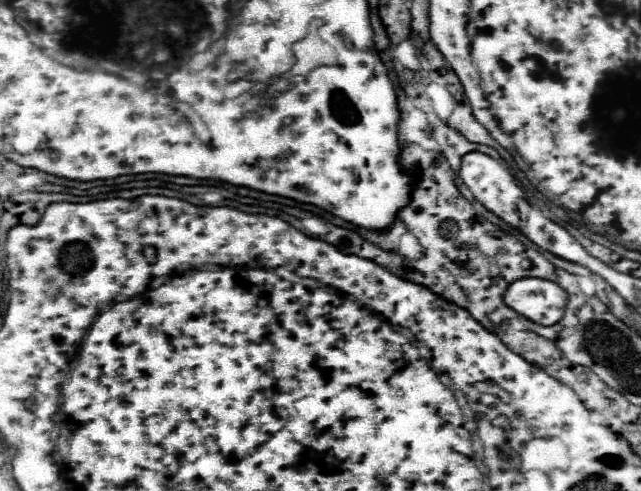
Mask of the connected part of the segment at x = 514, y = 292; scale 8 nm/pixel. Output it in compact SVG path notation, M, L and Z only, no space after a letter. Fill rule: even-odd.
M518 279L514 281L504 301L510 309L540 325L554 325L564 317L566 291L548 279Z

